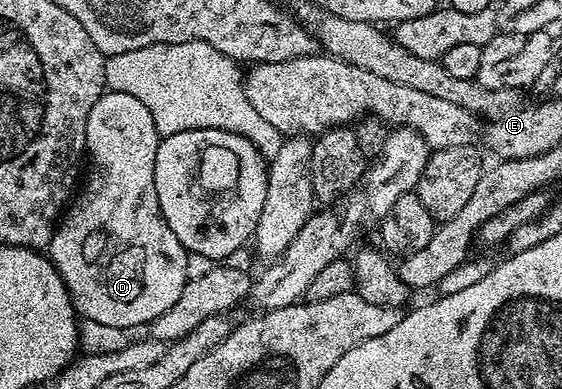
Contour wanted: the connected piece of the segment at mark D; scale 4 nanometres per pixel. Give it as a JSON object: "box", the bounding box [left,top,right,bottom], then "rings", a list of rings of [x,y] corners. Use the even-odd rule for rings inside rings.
{"box":[47,90,189,332],"rings":[[[109,90],[102,94],[99,100],[95,100],[95,108],[91,108],[91,116],[87,116],[85,148],[87,166],[89,162],[89,175],[86,178],[84,175],[79,193],[72,199],[71,205],[64,211],[63,217],[60,219],[57,229],[53,231],[53,239],[47,247],[47,257],[65,282],[70,296],[73,297],[73,305],[77,307],[78,315],[98,326],[110,326],[126,332],[132,331],[132,326],[148,327],[159,316],[163,316],[163,312],[167,312],[167,308],[171,308],[171,304],[175,304],[175,300],[179,300],[179,296],[183,296],[183,288],[189,281],[187,276],[189,254],[183,248],[183,244],[179,244],[179,236],[175,236],[175,232],[171,232],[171,228],[167,228],[167,220],[159,208],[159,196],[155,192],[155,152],[158,141],[159,135],[155,128],[155,120],[151,120],[151,112],[147,112],[147,107],[139,100],[135,100],[135,96],[127,96],[127,92]]]}

